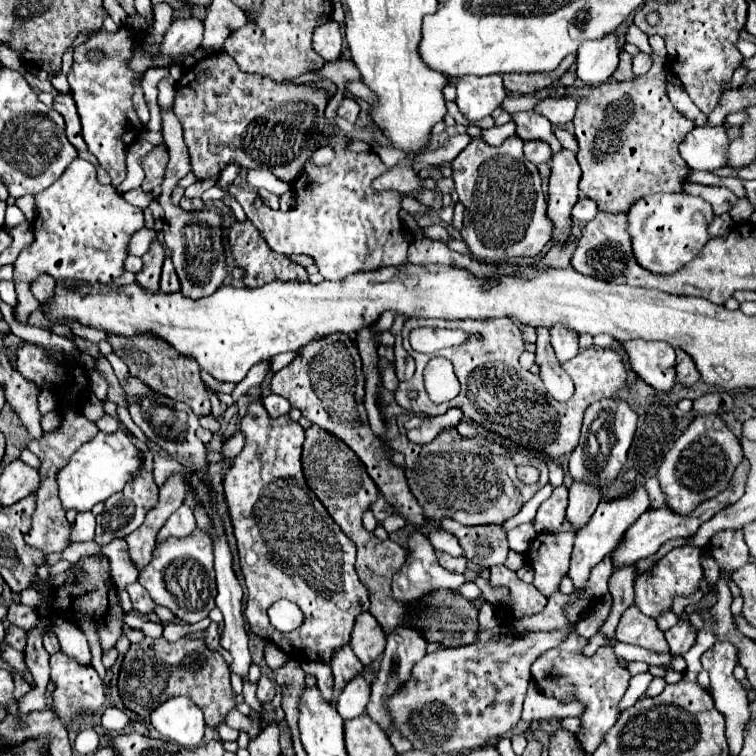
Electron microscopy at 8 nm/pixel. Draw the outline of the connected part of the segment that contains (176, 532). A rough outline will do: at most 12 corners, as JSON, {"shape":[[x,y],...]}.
{"shape":[[180,506],[158,532],[158,542],[188,538],[196,530],[194,514]]}

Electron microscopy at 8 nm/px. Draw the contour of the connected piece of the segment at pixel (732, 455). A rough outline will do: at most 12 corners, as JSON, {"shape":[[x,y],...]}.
{"shape":[[696,416],[658,470],[666,506],[688,516],[728,488],[740,440]]}

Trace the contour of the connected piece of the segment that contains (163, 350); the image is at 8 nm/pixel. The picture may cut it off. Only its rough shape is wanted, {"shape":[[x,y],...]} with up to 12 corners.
{"shape":[[108,336],[130,374],[210,416],[200,366],[164,340]]}

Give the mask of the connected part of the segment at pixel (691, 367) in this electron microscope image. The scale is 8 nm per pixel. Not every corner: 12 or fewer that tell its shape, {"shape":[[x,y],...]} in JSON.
{"shape":[[676,348],[676,380],[696,384],[700,372],[692,356]]}

